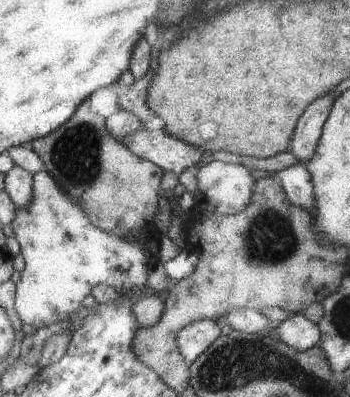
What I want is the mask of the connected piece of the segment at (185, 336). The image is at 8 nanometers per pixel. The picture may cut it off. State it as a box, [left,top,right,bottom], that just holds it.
[179,319,222,364]

